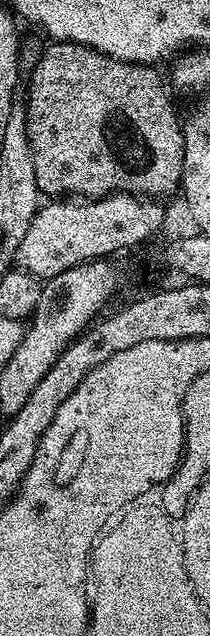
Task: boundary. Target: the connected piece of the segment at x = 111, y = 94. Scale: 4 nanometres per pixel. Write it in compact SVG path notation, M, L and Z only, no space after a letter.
M52 41L52 42L49 42L49 43L48 43L48 44L47 44L47 45L48 45L48 46L49 46L49 47L48 47L48 48L46 48L46 49L45 49L45 51L44 51L44 48L43 48L43 50L41 50L41 51L40 51L40 52L39 52L39 55L38 55L38 58L37 58L37 60L36 60L36 62L35 62L35 64L34 64L34 66L33 66L33 67L32 67L32 68L31 68L31 71L32 71L32 70L33 70L33 71L32 71L32 80L30 80L30 81L29 81L29 83L28 83L28 99L27 99L27 98L26 98L26 106L27 106L27 109L28 109L28 136L29 136L29 137L30 137L30 153L34 153L34 177L38 177L38 189L39 189L39 190L40 190L40 192L41 192L41 193L43 193L43 194L44 194L44 195L45 195L45 196L48 196L48 197L99 197L99 196L102 196L102 195L110 195L110 194L113 194L113 193L143 193L143 194L144 194L144 195L145 195L145 196L148 196L148 197L164 197L164 196L160 196L160 195L168 195L168 194L170 194L170 193L171 193L171 191L172 191L172 190L174 190L174 189L175 189L175 187L176 187L176 190L177 190L177 188L179 188L179 187L180 187L180 186L181 186L181 183L182 183L182 180L183 180L183 178L184 178L184 128L183 128L183 126L182 126L182 119L179 119L179 117L178 117L178 116L176 116L176 107L175 107L175 105L174 105L174 104L172 104L172 99L171 99L171 97L170 97L170 96L168 96L168 91L169 91L169 88L168 88L168 87L167 87L167 86L166 86L166 83L165 83L165 87L166 87L166 88L164 88L164 83L163 83L163 81L162 81L162 80L160 80L160 75L159 75L159 73L158 73L158 72L156 72L156 71L159 71L159 70L157 70L157 68L156 68L156 67L155 67L155 66L152 66L152 65L145 65L145 64L142 64L142 63L127 63L127 62L126 62L126 61L122 61L122 60L121 60L121 59L112 59L112 58L110 58L110 57L109 57L109 55L105 55L105 54L104 54L104 52L103 52L103 50L100 50L100 49L97 49L97 48L94 48L94 47L87 47L87 46L86 46L86 45L82 45L82 44L81 44L81 43L61 43L61 42L59 42L59 41Z

